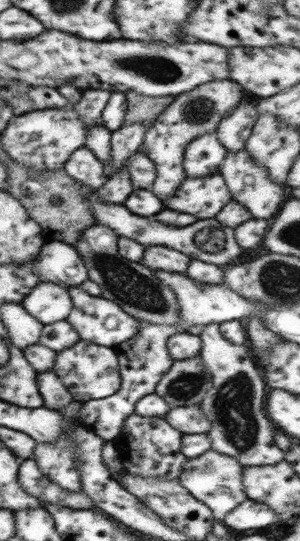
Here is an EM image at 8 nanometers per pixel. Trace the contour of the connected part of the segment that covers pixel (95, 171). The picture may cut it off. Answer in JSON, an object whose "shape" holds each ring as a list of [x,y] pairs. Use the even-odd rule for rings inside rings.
{"shape":[[[86,146],[72,152],[63,167],[77,182],[94,190],[104,186],[109,179],[104,163]]]}

